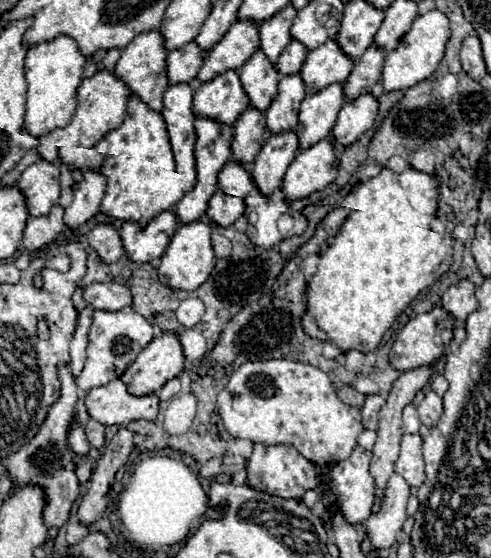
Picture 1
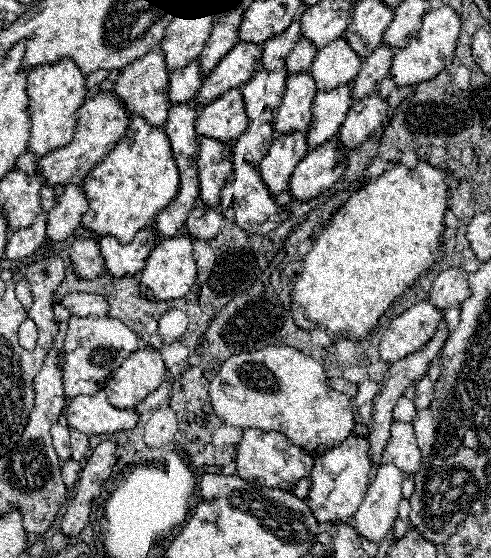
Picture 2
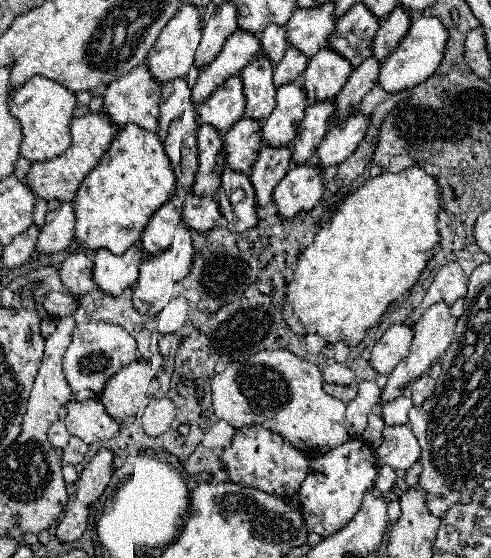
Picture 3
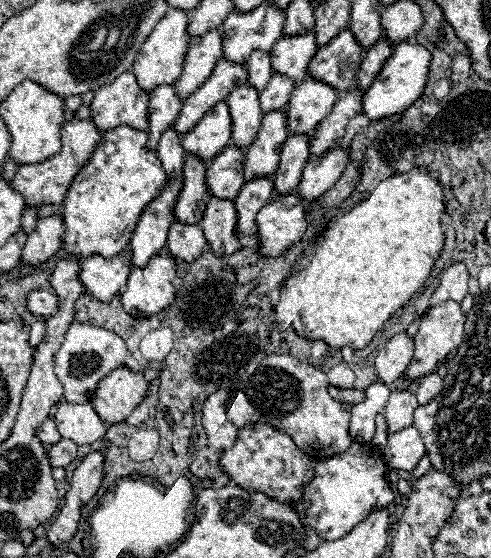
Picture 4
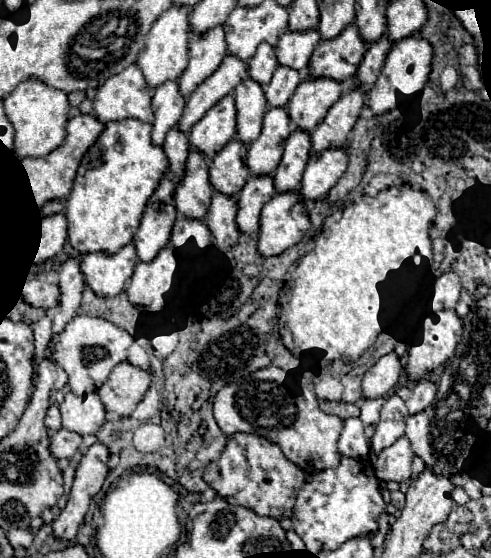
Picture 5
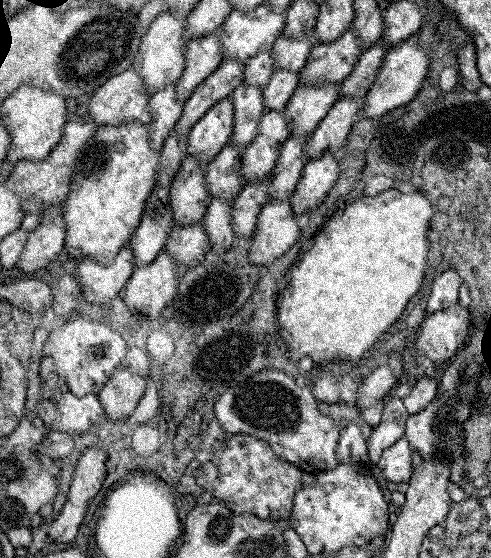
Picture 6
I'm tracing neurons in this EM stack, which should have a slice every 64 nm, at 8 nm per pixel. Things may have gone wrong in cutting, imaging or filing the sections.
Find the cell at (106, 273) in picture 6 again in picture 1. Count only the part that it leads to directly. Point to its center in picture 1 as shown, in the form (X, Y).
(144, 244)

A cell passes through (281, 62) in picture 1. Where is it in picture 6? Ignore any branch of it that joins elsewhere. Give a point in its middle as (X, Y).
(283, 84)

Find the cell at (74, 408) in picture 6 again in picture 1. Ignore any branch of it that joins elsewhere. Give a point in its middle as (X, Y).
(112, 405)

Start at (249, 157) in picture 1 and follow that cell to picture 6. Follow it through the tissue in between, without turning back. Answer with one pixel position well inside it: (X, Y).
(222, 179)

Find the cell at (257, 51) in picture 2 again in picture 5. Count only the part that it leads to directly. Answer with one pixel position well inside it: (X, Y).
(227, 78)

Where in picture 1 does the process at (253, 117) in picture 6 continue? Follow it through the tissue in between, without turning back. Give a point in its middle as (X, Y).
(259, 76)

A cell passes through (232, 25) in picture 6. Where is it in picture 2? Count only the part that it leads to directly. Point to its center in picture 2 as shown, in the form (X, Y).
(266, 18)

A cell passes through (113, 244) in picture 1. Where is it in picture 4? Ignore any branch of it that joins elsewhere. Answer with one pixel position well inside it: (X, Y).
(15, 492)

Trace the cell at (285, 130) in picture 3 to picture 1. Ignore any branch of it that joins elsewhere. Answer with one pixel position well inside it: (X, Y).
(282, 117)

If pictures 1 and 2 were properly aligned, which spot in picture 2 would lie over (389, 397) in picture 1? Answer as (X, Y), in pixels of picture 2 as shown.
(382, 384)

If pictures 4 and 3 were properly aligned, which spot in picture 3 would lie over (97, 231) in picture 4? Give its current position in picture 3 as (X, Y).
(104, 232)

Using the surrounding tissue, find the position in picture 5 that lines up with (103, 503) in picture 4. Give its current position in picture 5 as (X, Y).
(112, 492)

